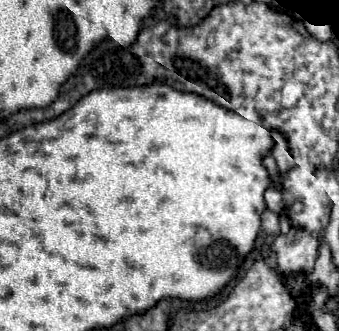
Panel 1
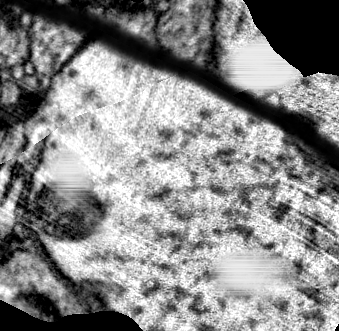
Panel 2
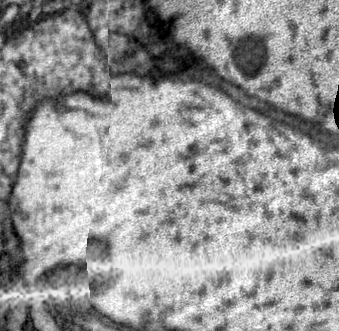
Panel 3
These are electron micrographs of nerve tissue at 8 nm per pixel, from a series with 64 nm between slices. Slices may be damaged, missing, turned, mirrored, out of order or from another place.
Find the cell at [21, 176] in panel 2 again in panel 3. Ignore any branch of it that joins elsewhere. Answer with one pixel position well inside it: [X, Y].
[40, 314]

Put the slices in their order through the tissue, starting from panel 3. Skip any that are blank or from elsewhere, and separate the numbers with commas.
3, 2, 1

